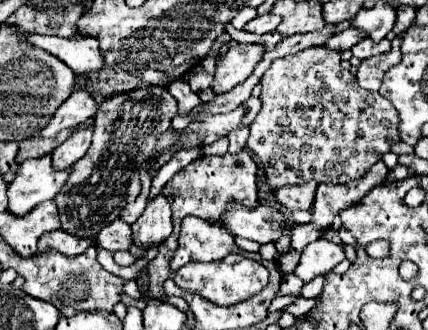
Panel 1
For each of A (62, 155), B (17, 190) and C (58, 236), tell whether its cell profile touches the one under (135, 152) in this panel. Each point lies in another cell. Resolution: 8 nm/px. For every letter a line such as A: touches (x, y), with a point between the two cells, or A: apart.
A: touches (88, 147)
B: touches (65, 184)
C: touches (76, 233)

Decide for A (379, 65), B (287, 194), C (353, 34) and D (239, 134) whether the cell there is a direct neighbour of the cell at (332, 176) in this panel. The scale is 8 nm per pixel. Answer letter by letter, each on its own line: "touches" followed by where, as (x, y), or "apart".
A: touches (363, 88)
B: touches (297, 184)
C: touches (332, 48)
D: touches (248, 136)

